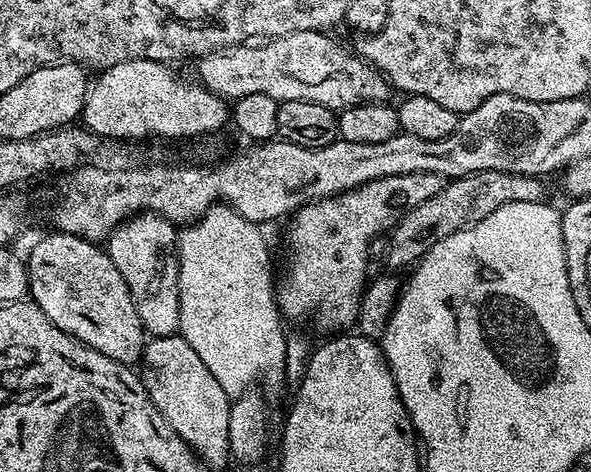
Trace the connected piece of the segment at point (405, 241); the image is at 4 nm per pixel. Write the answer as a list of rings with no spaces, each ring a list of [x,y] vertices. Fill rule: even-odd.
[[[481,171],[450,179],[428,201],[406,212],[392,228],[387,238],[390,245],[385,252],[385,262],[390,267],[388,269],[397,272],[403,266],[410,267],[418,263],[441,238],[475,225],[511,201],[541,202],[546,197],[544,184],[540,177],[505,171]]]

